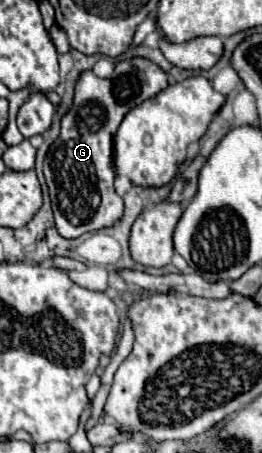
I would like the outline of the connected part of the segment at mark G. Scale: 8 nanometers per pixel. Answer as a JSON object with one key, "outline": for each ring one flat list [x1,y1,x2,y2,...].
{"outline":[[141,57,119,61,109,79,99,79,93,71,83,71,79,75,73,105,61,119,61,133,49,147,43,167,55,225,63,237,75,239,83,233,111,227,121,219,123,199,113,187,113,135,127,111,151,95,157,95,167,85,167,73,153,61]]}

